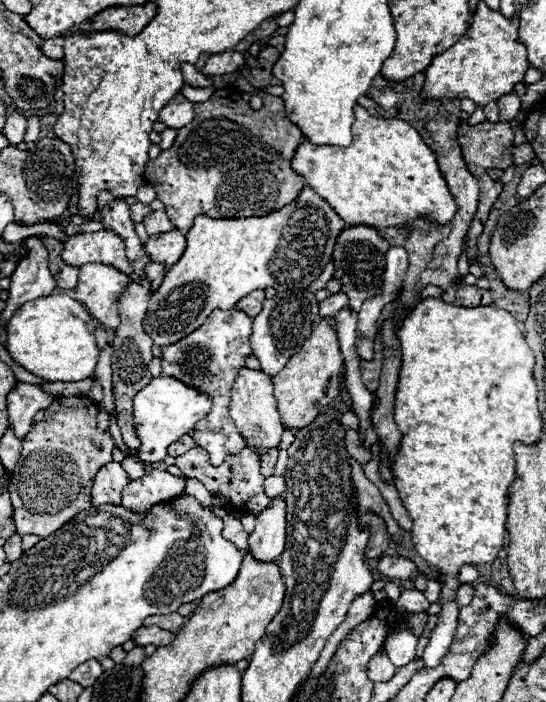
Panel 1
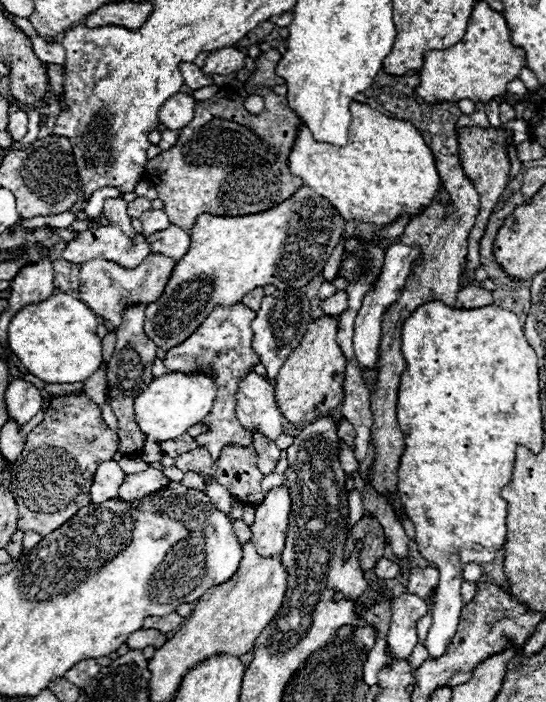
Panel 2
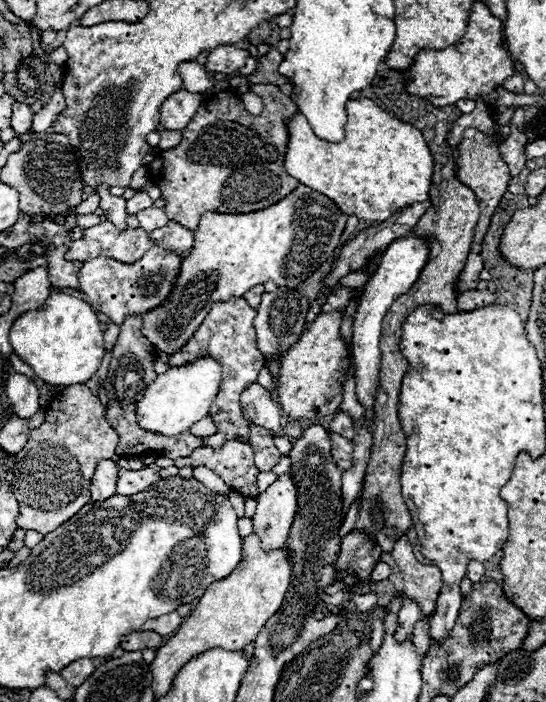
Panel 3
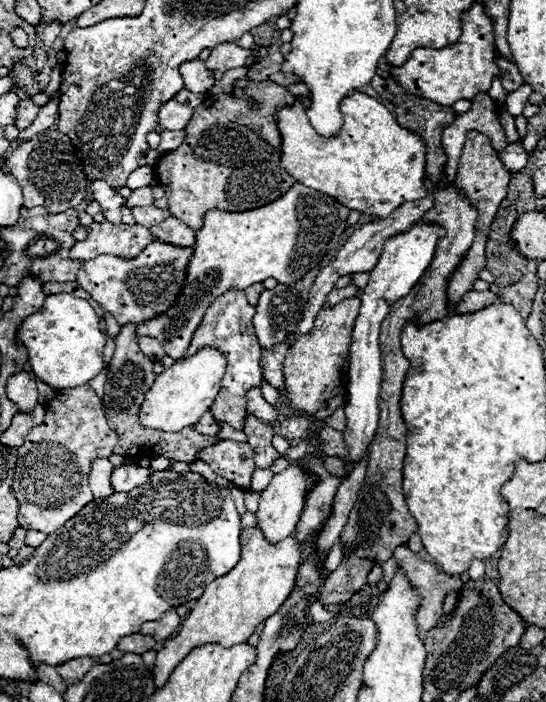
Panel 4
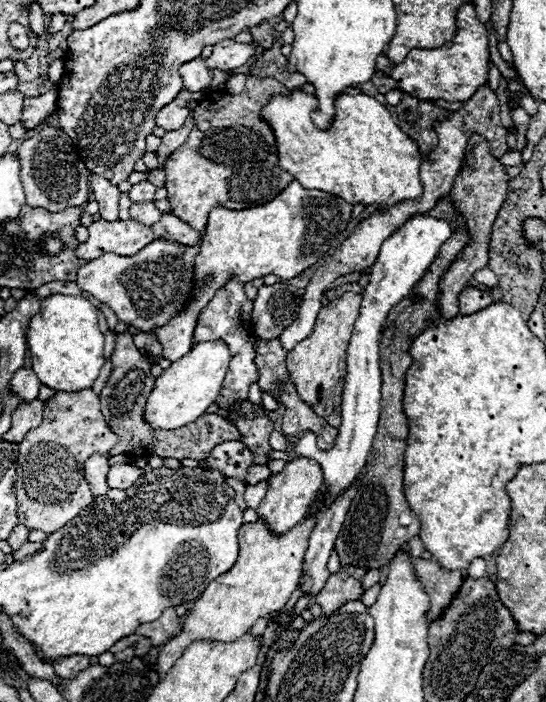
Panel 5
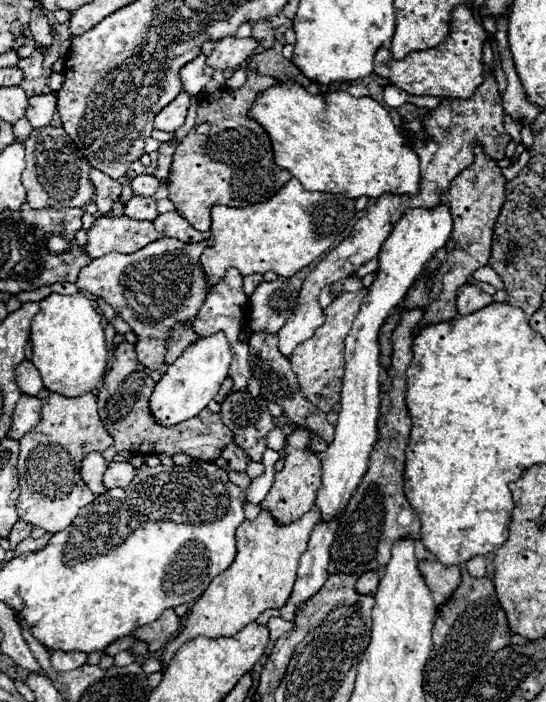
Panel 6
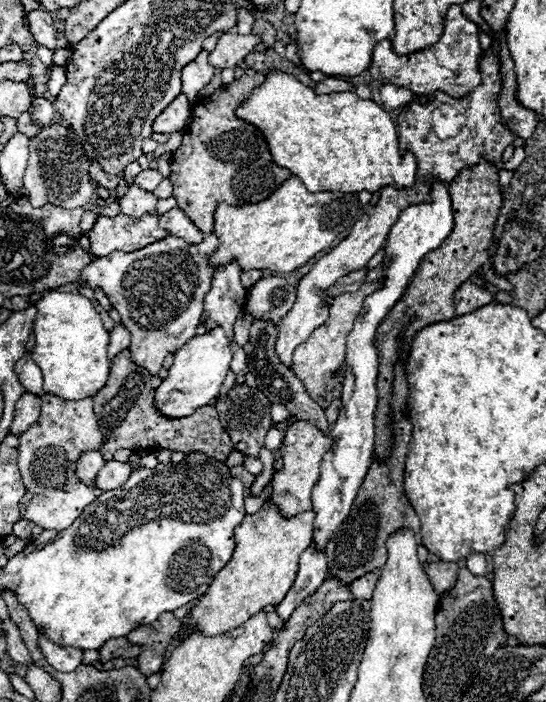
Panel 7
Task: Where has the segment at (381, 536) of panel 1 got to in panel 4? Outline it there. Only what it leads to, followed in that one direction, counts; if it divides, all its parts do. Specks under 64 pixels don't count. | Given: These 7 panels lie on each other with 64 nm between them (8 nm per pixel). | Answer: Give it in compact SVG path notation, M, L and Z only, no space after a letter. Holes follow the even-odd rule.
M356 556L344 558L342 564L328 574L324 590L318 596L318 602L322 602L324 606L348 602L356 592L364 588L370 570L372 570L370 560L360 560Z

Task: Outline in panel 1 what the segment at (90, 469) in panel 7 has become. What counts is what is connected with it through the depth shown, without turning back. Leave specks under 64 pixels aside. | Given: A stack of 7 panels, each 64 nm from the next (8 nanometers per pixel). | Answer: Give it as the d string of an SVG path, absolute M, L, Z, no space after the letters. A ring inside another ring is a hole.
M108 462L104 464L92 486L92 504L120 504L122 498L122 488L128 484L128 474L122 470L120 462Z

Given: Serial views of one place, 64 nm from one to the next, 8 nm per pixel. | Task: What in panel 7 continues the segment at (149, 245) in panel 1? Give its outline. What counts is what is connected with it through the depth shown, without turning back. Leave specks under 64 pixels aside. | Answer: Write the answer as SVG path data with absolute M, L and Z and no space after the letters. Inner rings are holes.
M172 208L170 212L162 214L160 226L168 230L172 236L178 236L188 244L198 244L204 240L204 234L196 228L196 224L180 208Z

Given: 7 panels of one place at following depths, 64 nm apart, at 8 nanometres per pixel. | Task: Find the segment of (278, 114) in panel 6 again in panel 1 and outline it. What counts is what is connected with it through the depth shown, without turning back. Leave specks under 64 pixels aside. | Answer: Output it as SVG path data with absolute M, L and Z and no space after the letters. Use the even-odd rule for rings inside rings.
M358 106L354 108L354 124L352 124L352 144L348 148L328 146L320 148L318 144L312 144L308 138L300 142L292 156L292 170L300 174L306 184L332 208L340 218L348 224L366 224L376 228L406 226L408 220L414 220L416 216L430 216L438 224L448 224L452 216L456 214L456 202L438 170L438 162L434 158L434 152L424 144L422 136L404 120L386 120L382 116L372 116L366 108Z

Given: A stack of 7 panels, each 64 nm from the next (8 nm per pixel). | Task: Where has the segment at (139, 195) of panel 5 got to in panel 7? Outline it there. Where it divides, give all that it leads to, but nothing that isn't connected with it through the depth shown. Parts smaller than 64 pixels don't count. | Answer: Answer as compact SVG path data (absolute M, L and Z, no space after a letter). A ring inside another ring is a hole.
M148 168L148 170L144 170L144 172L140 172L140 174L136 176L136 184L140 184L142 188L148 188L148 192L154 192L156 186L162 182L162 178L164 178L164 176L162 176L158 170Z

